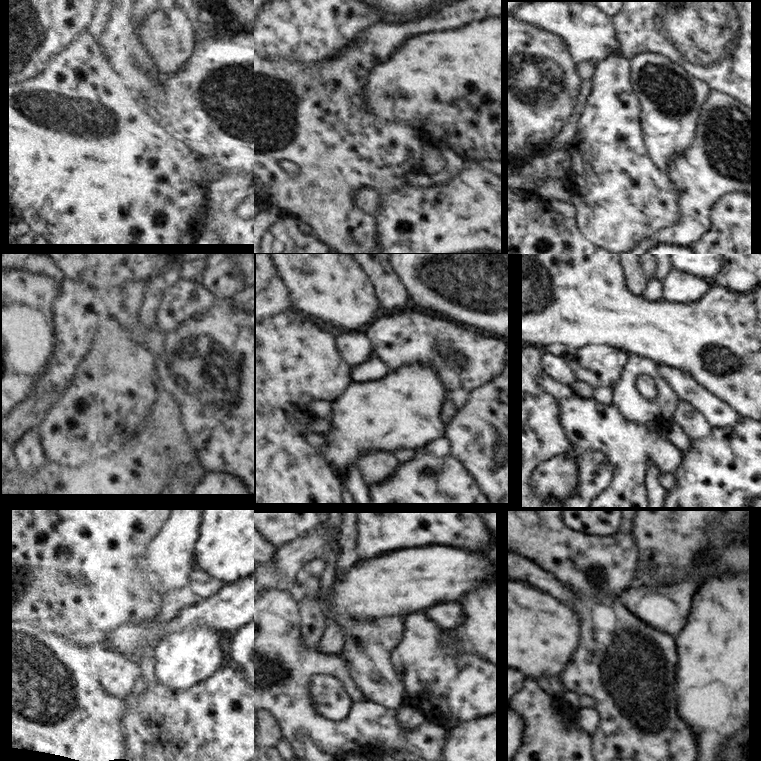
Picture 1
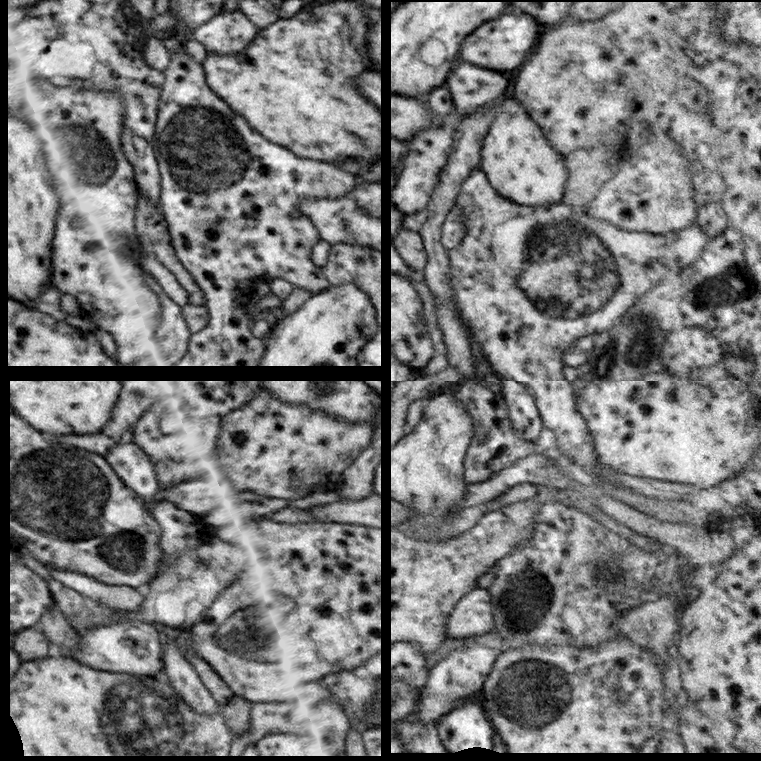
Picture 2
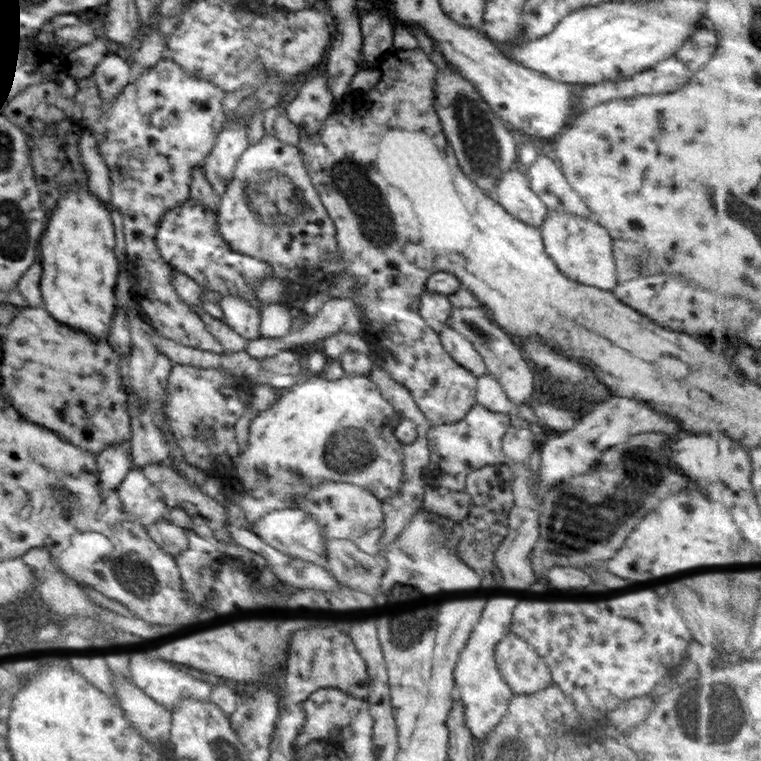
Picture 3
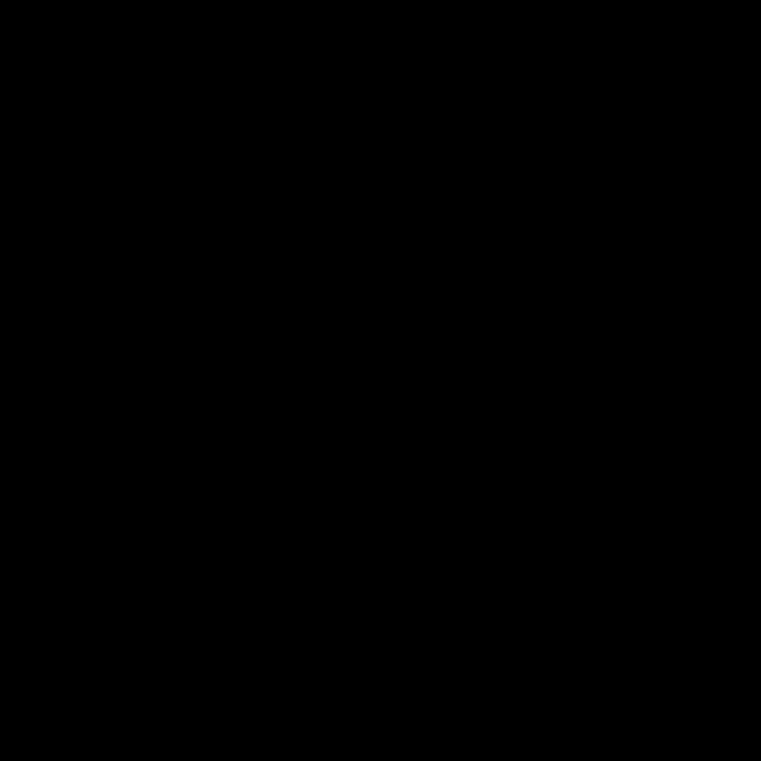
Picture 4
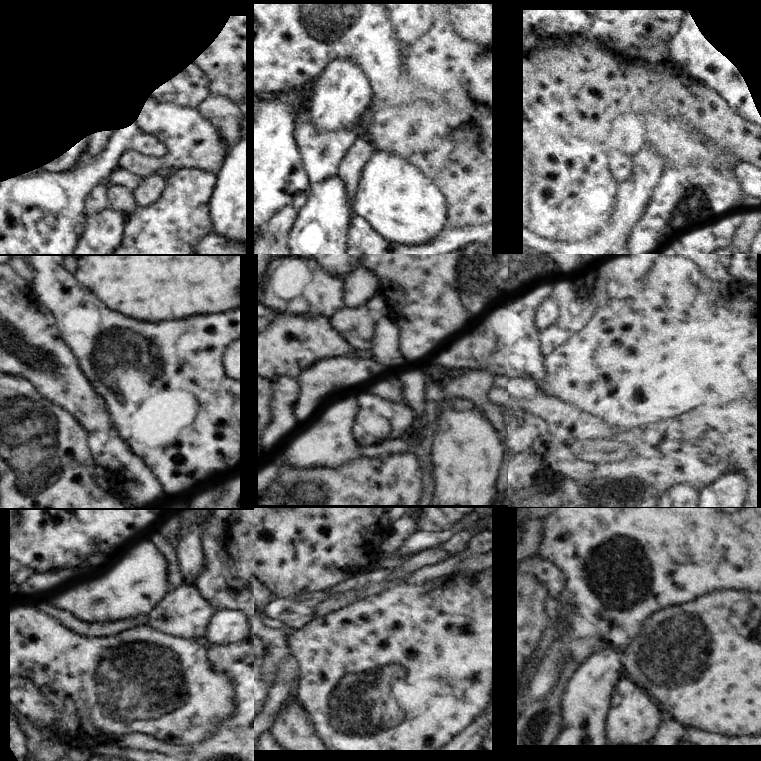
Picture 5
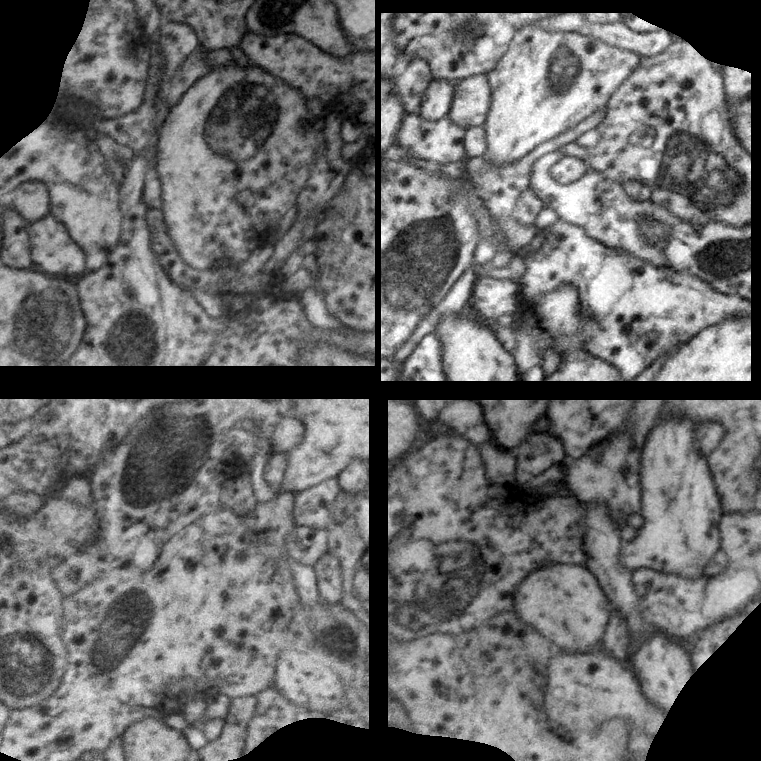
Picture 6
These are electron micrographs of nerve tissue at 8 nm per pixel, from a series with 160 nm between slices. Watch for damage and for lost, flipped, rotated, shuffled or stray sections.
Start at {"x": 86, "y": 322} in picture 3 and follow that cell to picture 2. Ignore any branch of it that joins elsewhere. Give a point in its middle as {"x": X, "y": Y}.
{"x": 14, "y": 207}

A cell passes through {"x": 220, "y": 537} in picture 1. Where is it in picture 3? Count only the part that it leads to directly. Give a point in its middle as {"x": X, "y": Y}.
{"x": 582, "y": 250}

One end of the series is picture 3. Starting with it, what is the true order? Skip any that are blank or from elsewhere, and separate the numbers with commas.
3, 2, 5, 6, 1

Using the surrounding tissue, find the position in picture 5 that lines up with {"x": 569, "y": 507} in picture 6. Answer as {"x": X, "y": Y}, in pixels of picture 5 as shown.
{"x": 352, "y": 262}

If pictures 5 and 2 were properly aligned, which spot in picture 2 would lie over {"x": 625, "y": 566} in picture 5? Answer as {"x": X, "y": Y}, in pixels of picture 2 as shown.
{"x": 531, "y": 598}

